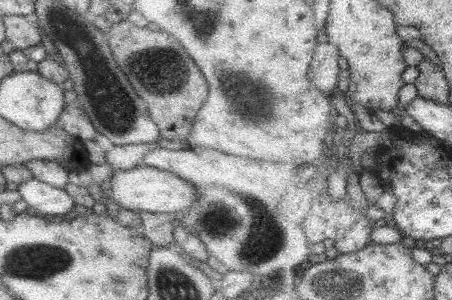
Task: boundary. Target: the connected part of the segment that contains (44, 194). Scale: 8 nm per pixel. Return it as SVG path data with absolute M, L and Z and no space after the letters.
M27 179L18 184L18 192L22 199L44 217L63 217L75 207L73 197L64 189L53 187L38 179Z

